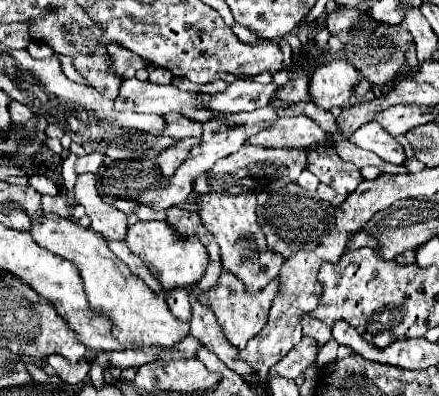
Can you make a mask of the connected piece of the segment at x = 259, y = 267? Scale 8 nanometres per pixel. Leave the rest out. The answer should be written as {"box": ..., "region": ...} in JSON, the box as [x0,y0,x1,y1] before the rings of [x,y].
{"box":[194,192,284,292],"region":[[[208,192],[208,194],[198,194],[194,202],[200,208],[198,216],[204,228],[212,232],[216,242],[220,244],[224,270],[234,272],[234,276],[242,278],[246,288],[250,288],[252,292],[258,292],[258,288],[264,288],[270,280],[278,276],[284,258],[266,246],[264,232],[256,220],[256,194]]]}

